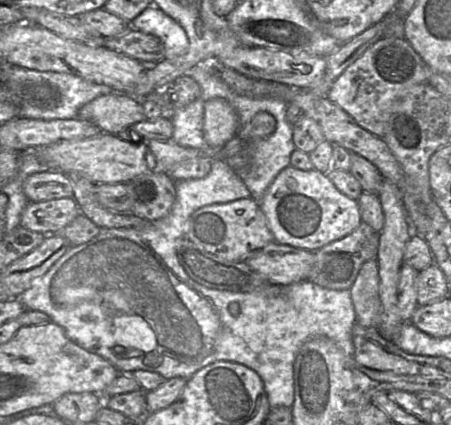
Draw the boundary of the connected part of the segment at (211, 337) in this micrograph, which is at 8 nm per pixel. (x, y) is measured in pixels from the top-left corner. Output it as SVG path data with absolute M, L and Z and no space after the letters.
M213 158L211 171L206 177L177 181L175 187L176 199L167 216L150 221L142 229L101 228L101 231L96 237L81 245L72 246L44 275L34 279L30 287L21 294L19 300L25 306L26 310L36 310L46 313L50 317L51 322L58 324L65 330L69 339L83 349L107 359L121 374L143 370L159 373L166 380L175 377L188 379L198 370L209 364L217 361L231 361L253 369L261 377L271 408L280 406L291 407L294 402L294 363L301 346L305 342L316 337L327 337L333 340L345 354L354 356L355 348L352 340L352 331L356 324L356 313L350 289L333 290L324 288L311 281L301 281L290 285L268 285L264 289L259 289L254 292L241 293L210 289L195 282L181 266L176 251L178 240L187 236L188 222L192 214L207 205L229 203L239 199L249 198L251 197L251 193L242 179L222 158Z

